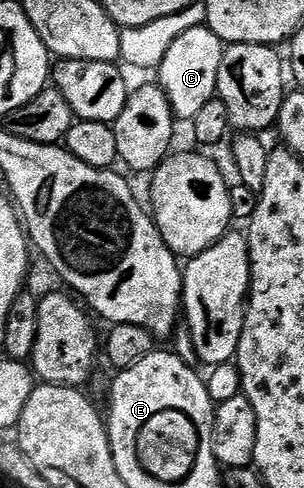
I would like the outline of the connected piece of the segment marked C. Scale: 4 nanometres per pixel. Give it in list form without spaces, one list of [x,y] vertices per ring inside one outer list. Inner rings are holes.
[[[206,25],[186,29],[182,37],[177,37],[174,45],[162,57],[158,68],[158,85],[166,93],[172,106],[172,113],[179,119],[193,119],[198,117],[209,101],[217,98],[218,68],[222,65],[225,44]]]

